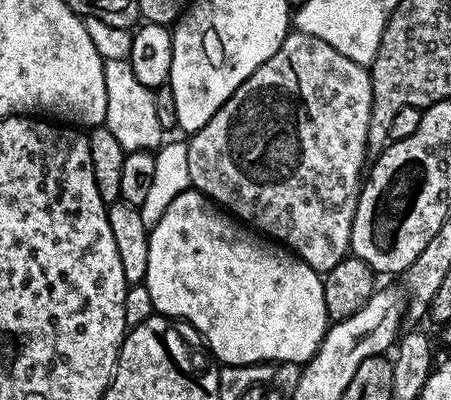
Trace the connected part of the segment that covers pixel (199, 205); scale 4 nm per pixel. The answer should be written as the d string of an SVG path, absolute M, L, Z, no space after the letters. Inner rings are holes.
M195 190L178 194L149 231L148 241L150 262L146 262L142 288L148 291L148 300L156 307L153 309L161 316L193 324L221 365L281 360L284 364L303 366L328 333L330 317L321 273L283 244L257 234L233 218L209 196Z

